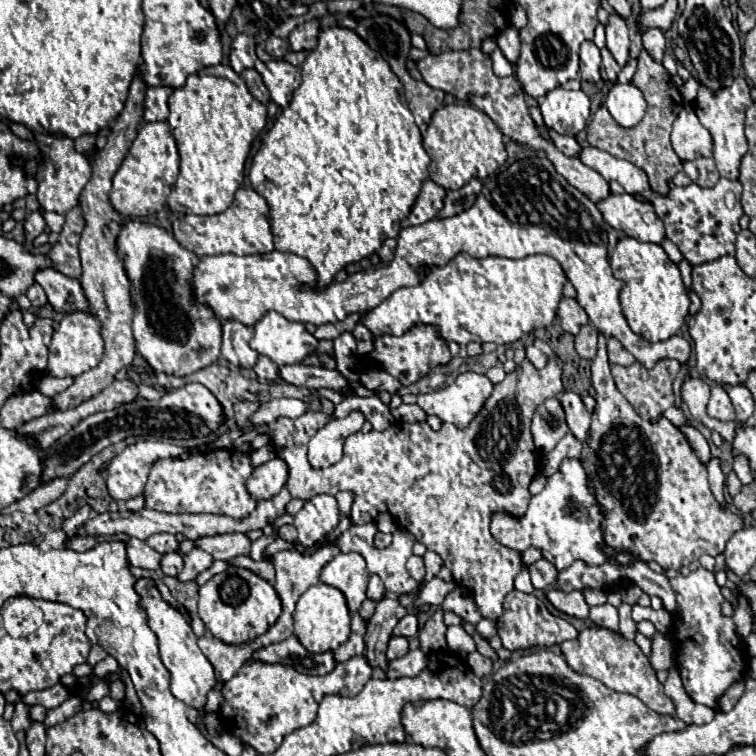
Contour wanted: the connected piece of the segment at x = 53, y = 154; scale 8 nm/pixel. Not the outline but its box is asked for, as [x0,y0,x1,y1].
[36,134,92,214]

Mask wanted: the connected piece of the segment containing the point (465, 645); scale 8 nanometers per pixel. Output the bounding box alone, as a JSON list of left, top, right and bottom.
[446,626,476,656]

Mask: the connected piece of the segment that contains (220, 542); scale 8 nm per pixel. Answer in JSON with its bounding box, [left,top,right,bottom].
[194,534,252,560]

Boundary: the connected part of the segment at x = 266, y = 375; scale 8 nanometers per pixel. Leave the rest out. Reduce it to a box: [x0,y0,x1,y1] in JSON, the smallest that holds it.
[254,356,282,384]

